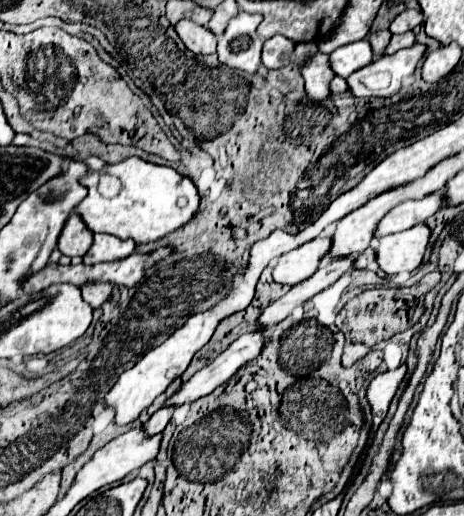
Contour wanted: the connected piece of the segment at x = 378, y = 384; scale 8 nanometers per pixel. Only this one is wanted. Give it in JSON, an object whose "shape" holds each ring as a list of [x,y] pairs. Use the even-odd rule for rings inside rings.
{"shape":[[[400,365],[394,371],[384,371],[380,375],[376,375],[368,387],[368,401],[372,405],[372,413],[374,413],[374,427],[378,427],[382,423],[382,419],[388,413],[388,405],[394,397],[394,393],[398,391],[402,379],[406,375],[406,365]]]}

